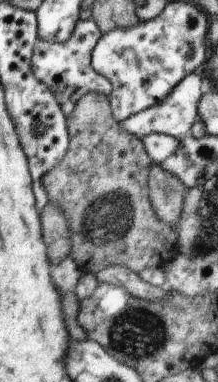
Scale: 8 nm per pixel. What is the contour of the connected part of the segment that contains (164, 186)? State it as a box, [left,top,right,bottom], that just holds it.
[149,163,187,229]

